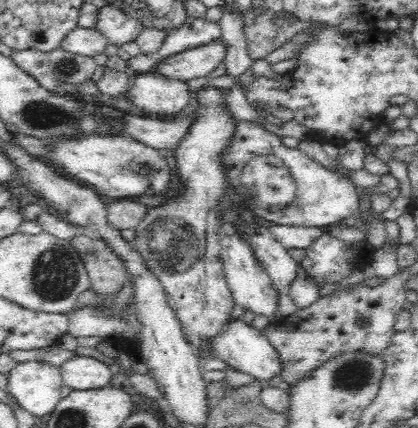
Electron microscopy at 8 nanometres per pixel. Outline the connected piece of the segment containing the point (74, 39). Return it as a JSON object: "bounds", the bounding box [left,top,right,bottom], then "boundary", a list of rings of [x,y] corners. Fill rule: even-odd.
{"bounds":[60,27,108,57],"boundary":[[[77,27],[60,42],[60,48],[70,53],[94,57],[103,53],[108,40],[95,27]]]}

